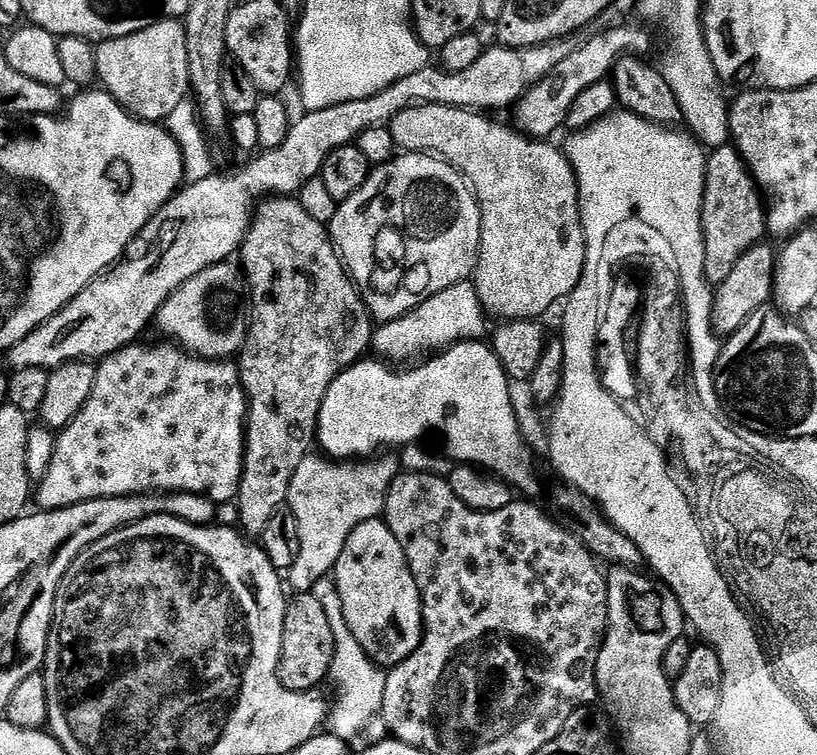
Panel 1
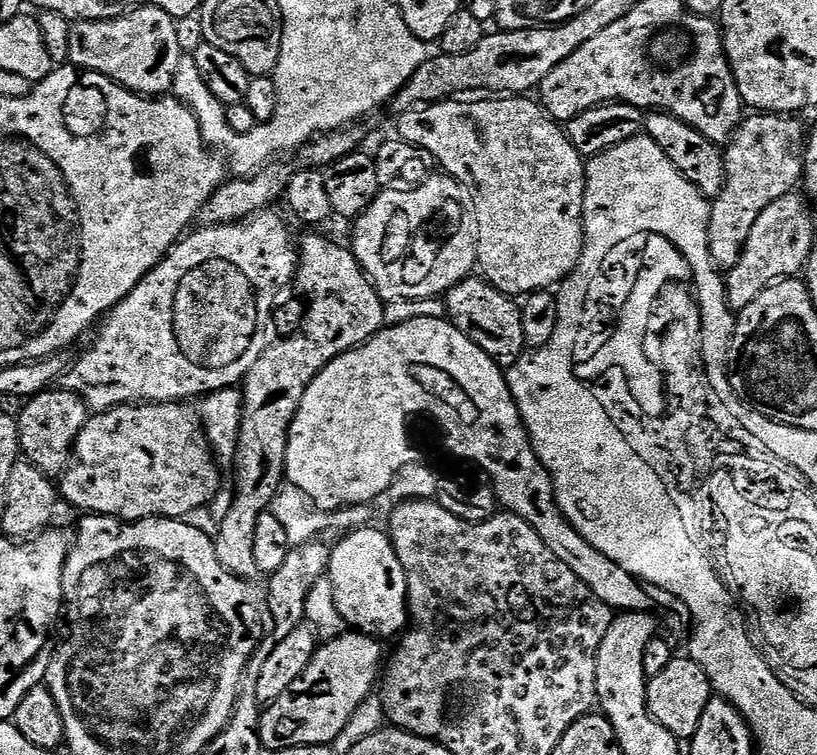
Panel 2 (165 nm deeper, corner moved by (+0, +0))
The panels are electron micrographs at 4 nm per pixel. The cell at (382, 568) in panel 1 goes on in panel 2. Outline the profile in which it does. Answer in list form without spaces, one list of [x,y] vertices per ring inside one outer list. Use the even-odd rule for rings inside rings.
[[[365,526],[347,533],[345,540],[340,540],[331,549],[328,557],[328,571],[326,578],[332,583],[332,593],[334,594],[334,606],[338,610],[341,621],[345,625],[349,624],[349,629],[357,633],[373,638],[385,638],[392,636],[396,631],[409,623],[408,615],[408,575],[398,558],[398,554],[392,545],[392,539],[387,531],[380,532],[373,526]]]

